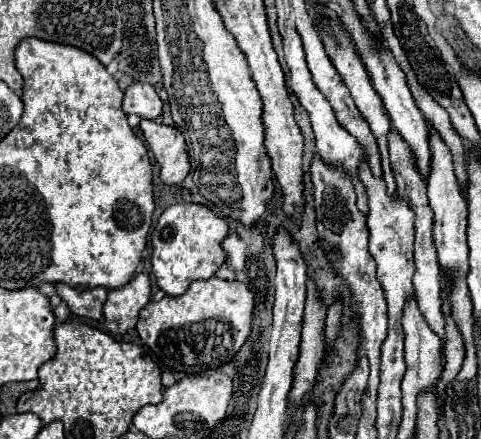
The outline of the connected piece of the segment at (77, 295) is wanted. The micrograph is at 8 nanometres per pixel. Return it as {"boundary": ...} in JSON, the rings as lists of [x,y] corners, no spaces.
{"boundary":[[[54,284],[58,296],[68,304],[70,312],[82,318],[100,320],[102,318],[102,306],[106,302],[106,288],[94,288],[94,290],[74,290],[66,284]]]}

